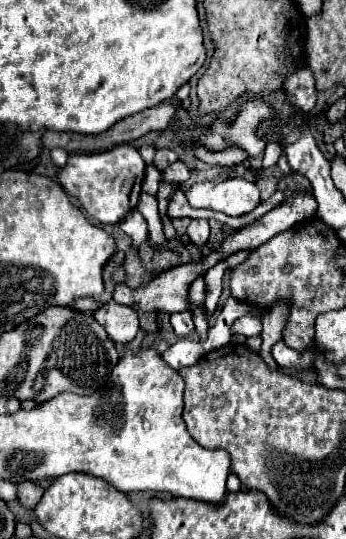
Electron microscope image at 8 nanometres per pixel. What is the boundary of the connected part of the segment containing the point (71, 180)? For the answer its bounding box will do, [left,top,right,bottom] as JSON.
[56,145,146,223]

